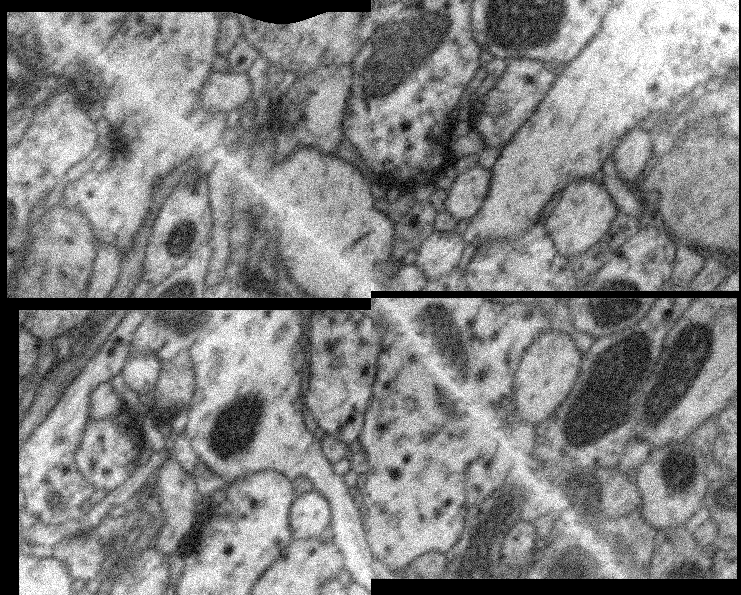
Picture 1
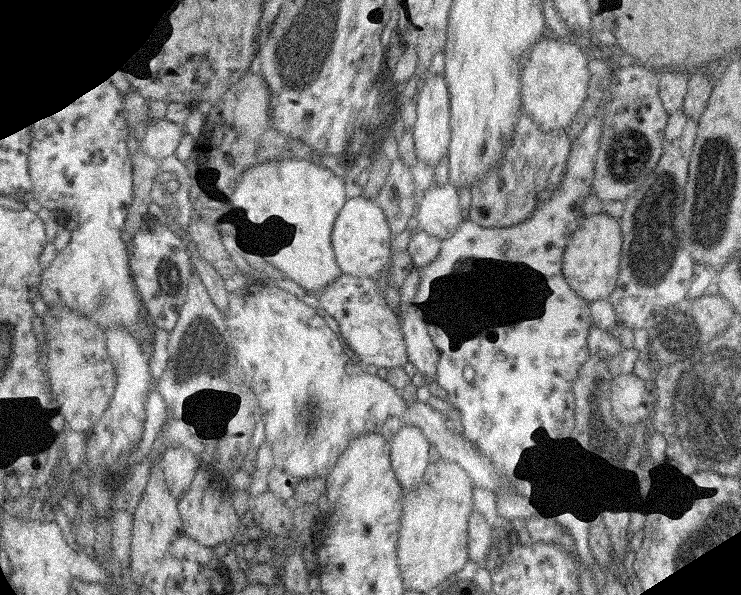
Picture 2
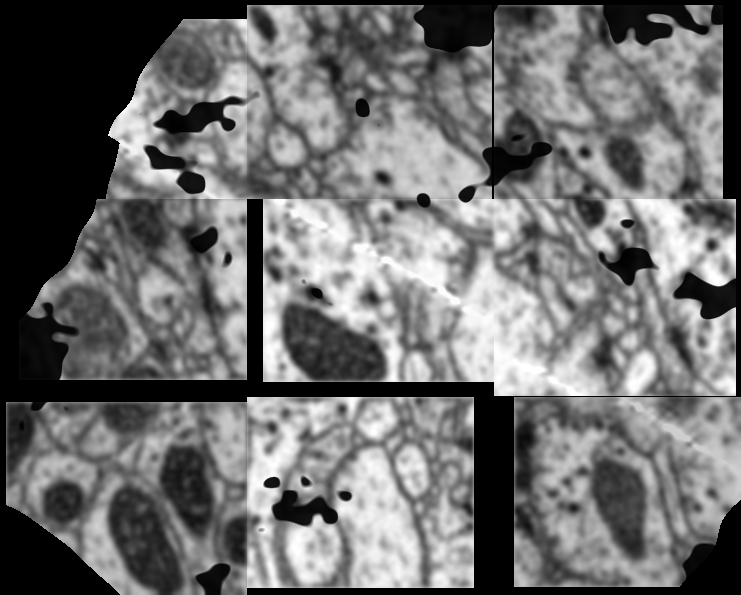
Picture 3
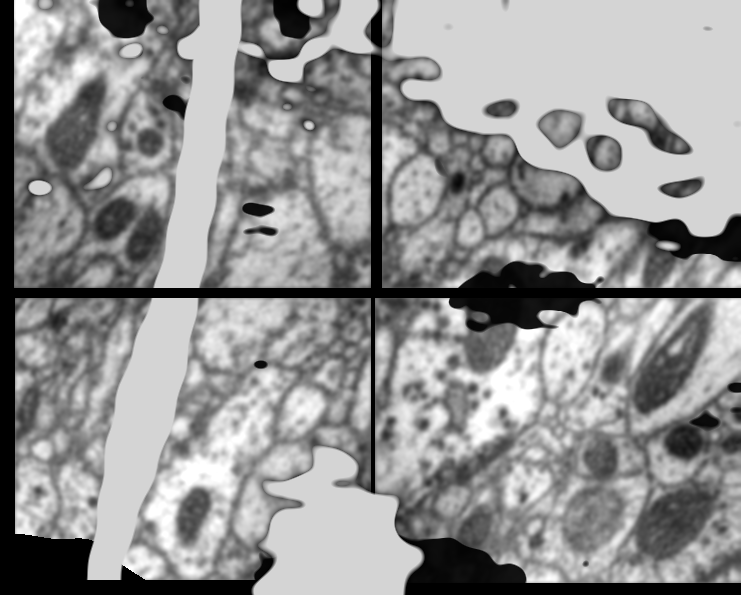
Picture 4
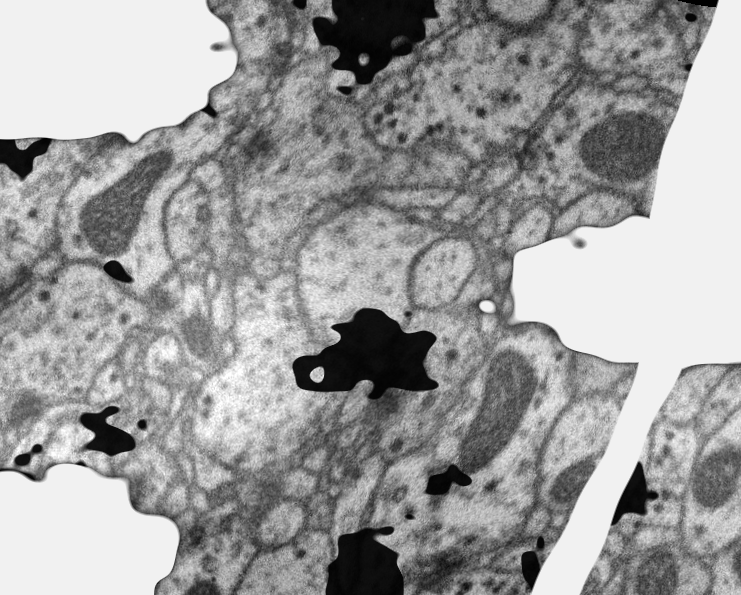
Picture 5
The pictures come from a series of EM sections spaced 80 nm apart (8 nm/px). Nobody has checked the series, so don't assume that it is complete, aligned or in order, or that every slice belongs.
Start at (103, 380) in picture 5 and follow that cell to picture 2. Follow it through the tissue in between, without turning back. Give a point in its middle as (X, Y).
(180, 468)

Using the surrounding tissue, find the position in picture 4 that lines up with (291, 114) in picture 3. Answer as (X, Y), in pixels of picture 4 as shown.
(267, 425)

